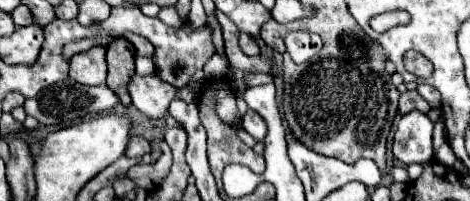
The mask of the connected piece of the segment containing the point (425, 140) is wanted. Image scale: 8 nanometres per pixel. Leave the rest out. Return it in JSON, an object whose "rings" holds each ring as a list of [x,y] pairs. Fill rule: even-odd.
{"rings":[[[417,110],[405,114],[395,130],[393,154],[403,164],[425,164],[433,156],[433,122]]]}

